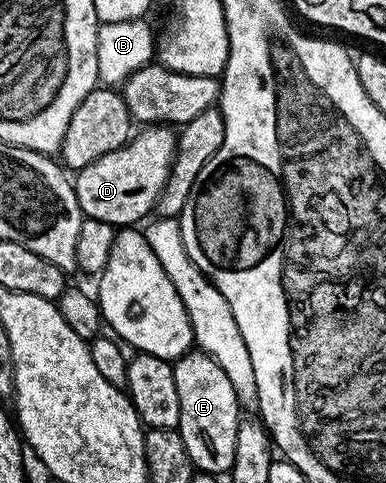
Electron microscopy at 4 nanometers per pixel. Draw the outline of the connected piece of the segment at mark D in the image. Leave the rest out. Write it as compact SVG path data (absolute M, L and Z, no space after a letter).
M147 126L142 131L140 136L132 135L129 142L122 144L116 152L105 154L97 158L97 162L89 162L89 166L78 169L74 173L73 183L77 202L86 219L109 222L116 226L135 226L140 223L138 220L146 221L152 215L150 212L153 212L158 205L159 195L171 173L171 164L175 161L177 136L167 126Z

